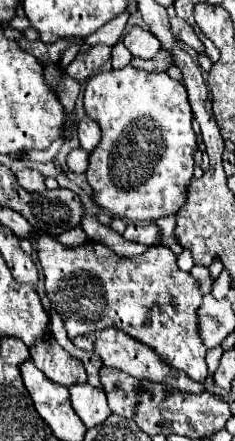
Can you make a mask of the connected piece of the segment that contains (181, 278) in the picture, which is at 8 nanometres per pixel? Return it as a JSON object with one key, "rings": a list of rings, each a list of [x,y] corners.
{"rings":[[[39,235],[35,239],[35,249],[45,275],[47,299],[53,305],[61,303],[65,307],[61,317],[69,339],[117,327],[119,331],[131,335],[133,339],[153,347],[167,363],[171,363],[179,371],[185,371],[193,381],[201,385],[205,383],[209,375],[205,363],[207,347],[199,333],[199,315],[197,315],[203,295],[199,291],[199,283],[189,273],[177,267],[177,257],[169,247],[149,247],[143,255],[127,259],[127,257],[117,257],[111,249],[105,249],[105,245],[97,245],[93,241],[87,241],[79,247],[65,247],[51,235]]]}

